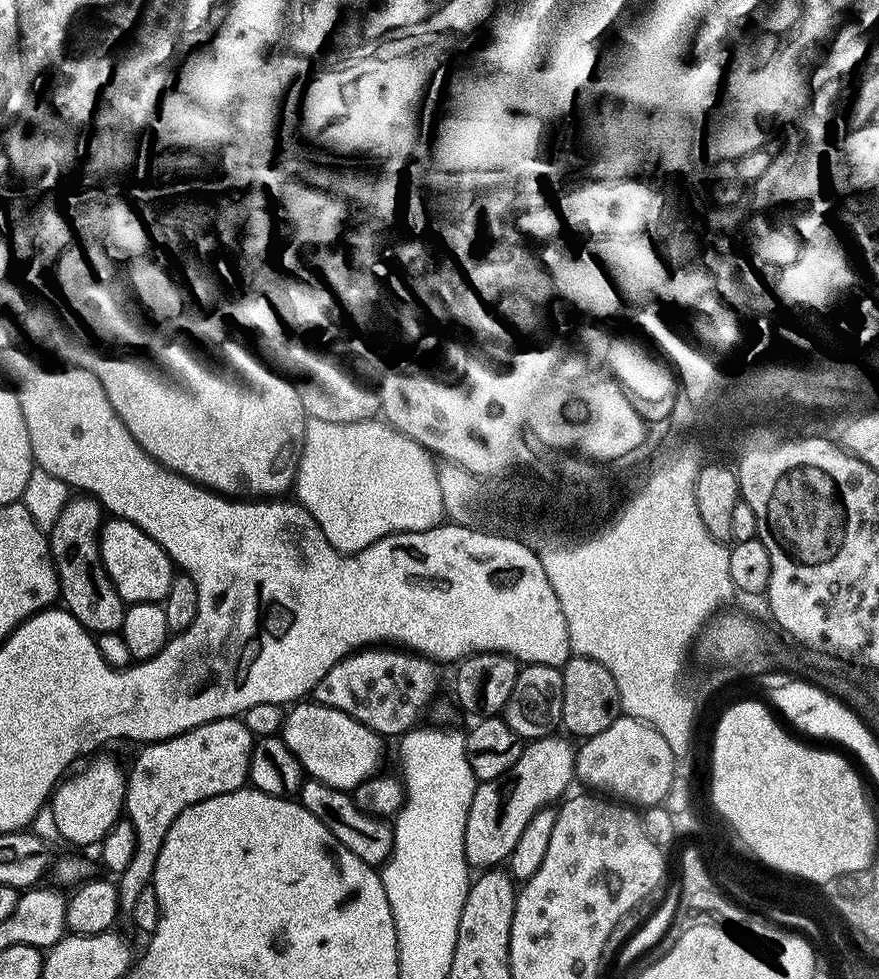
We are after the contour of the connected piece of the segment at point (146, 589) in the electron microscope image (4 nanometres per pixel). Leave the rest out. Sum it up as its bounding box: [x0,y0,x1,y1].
[100,518,174,604]

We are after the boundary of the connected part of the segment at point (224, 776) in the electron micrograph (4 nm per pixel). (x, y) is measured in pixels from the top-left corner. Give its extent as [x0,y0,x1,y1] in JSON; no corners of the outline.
[118,718,253,910]

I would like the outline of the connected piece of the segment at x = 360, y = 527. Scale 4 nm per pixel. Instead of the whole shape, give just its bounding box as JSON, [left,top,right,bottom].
[295,418,445,554]

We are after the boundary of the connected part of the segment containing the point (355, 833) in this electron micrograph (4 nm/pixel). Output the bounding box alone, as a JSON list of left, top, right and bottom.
[298,778,393,866]

